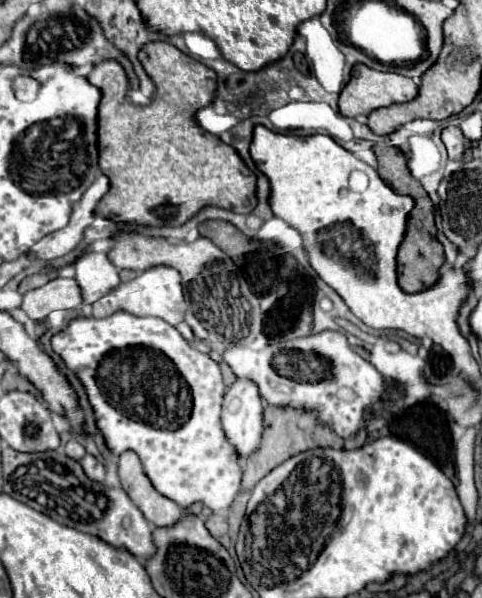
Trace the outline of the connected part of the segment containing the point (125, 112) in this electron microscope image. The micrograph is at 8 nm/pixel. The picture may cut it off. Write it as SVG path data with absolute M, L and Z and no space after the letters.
M150 42L142 50L142 64L156 84L156 94L150 106L134 106L128 98L128 76L124 66L116 60L98 64L88 80L100 86L104 98L100 102L100 168L110 178L110 192L100 200L96 214L100 216L124 216L132 218L132 224L142 226L182 226L194 218L206 206L218 206L248 214L256 208L256 176L238 156L238 152L224 144L218 136L202 130L196 122L196 112L214 102L216 96L216 72L202 62L186 56L168 42Z

